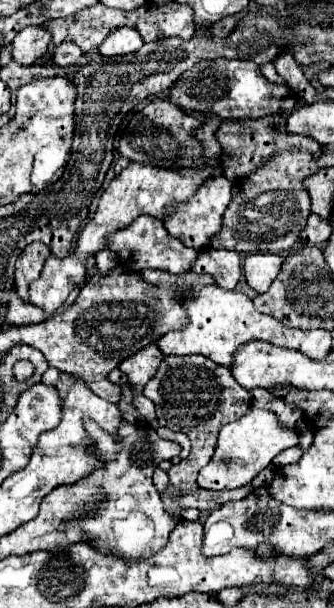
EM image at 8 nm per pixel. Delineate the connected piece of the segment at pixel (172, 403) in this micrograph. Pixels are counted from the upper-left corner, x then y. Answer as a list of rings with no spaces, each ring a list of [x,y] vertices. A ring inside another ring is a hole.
[[[168,355],[164,357],[156,377],[146,385],[144,395],[156,403],[158,423],[172,431],[186,433],[192,443],[188,459],[170,467],[166,493],[170,495],[170,499],[178,499],[182,503],[182,509],[204,509],[204,505],[198,503],[204,503],[206,495],[210,493],[196,489],[196,475],[202,465],[212,459],[220,427],[224,423],[240,419],[250,409],[250,393],[242,385],[238,385],[236,379],[232,379],[230,369],[216,365],[204,355]],[[176,491],[182,491],[184,495],[176,495]]]

